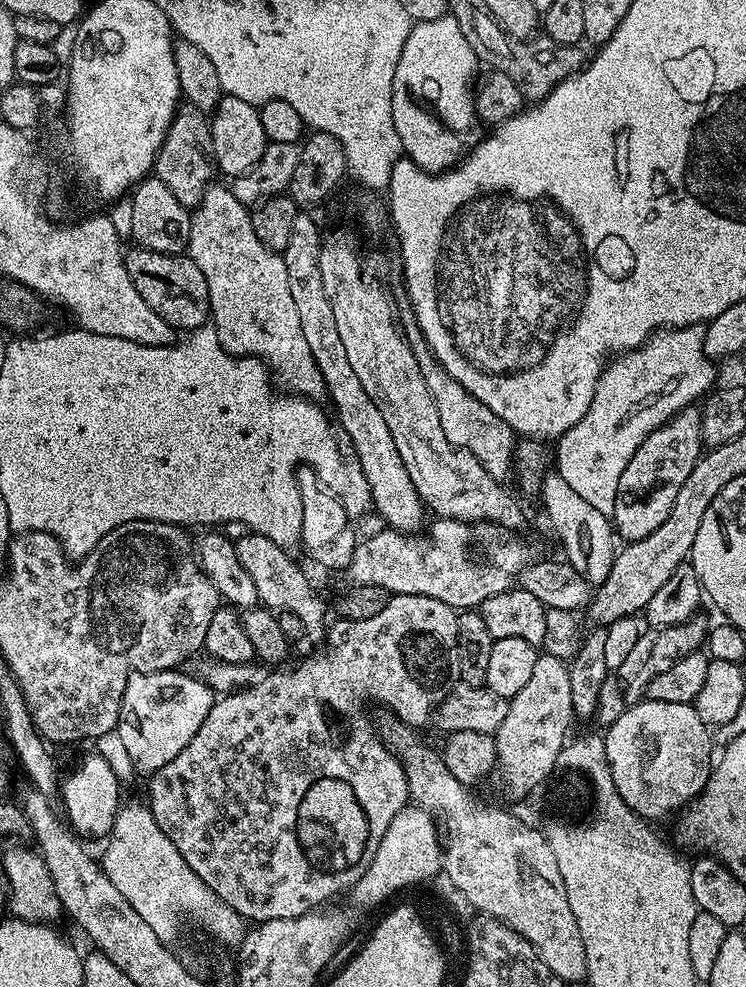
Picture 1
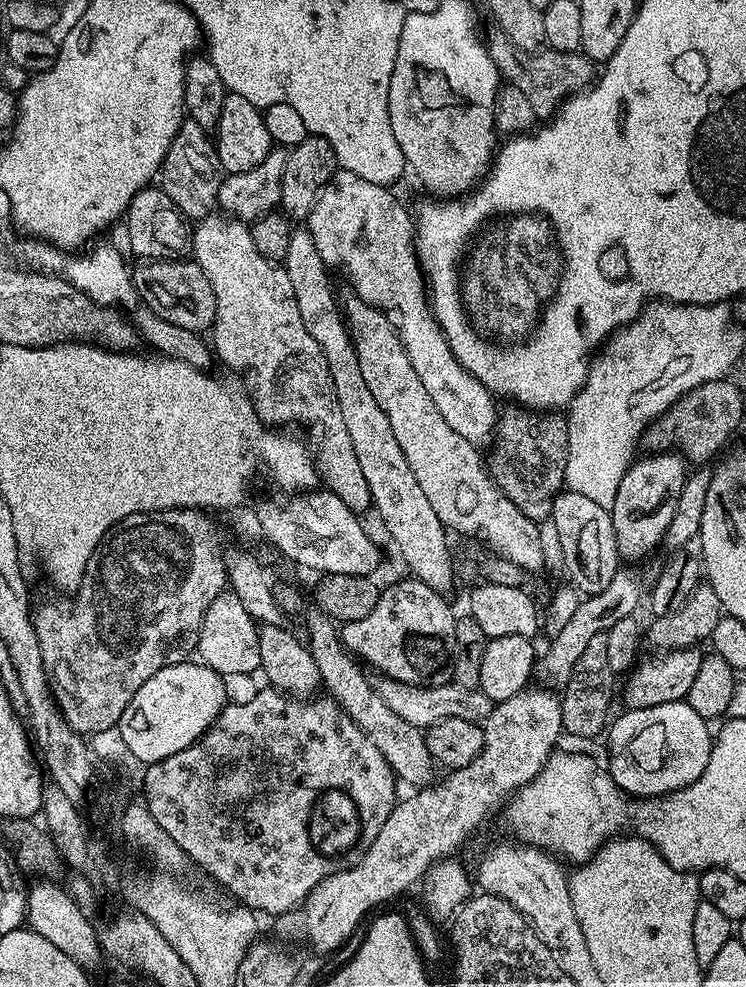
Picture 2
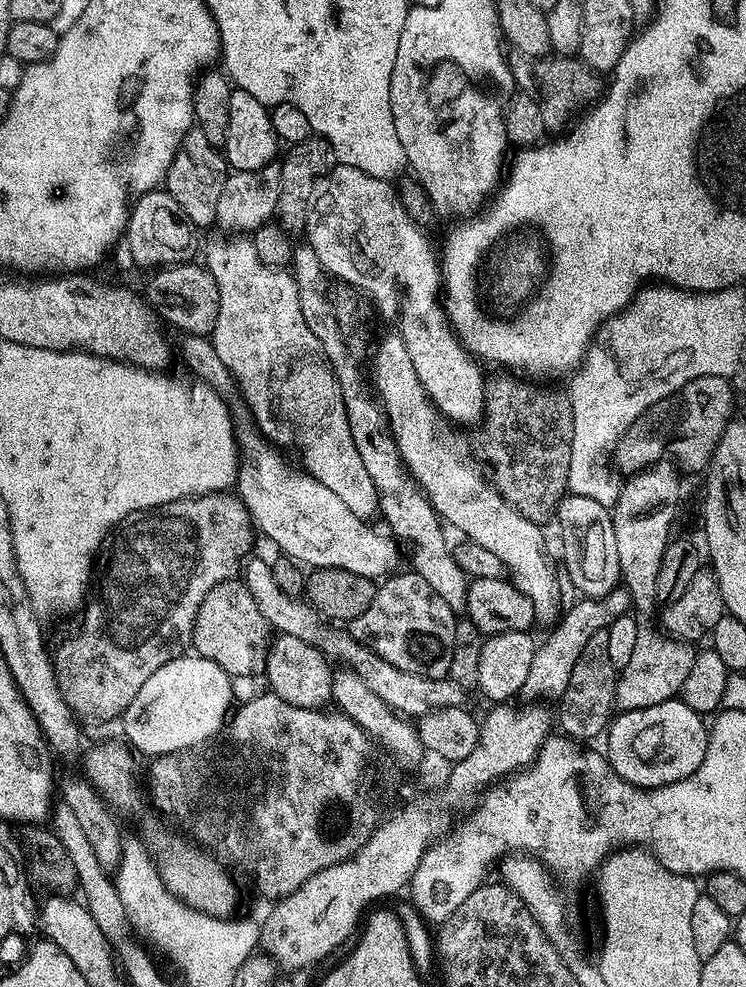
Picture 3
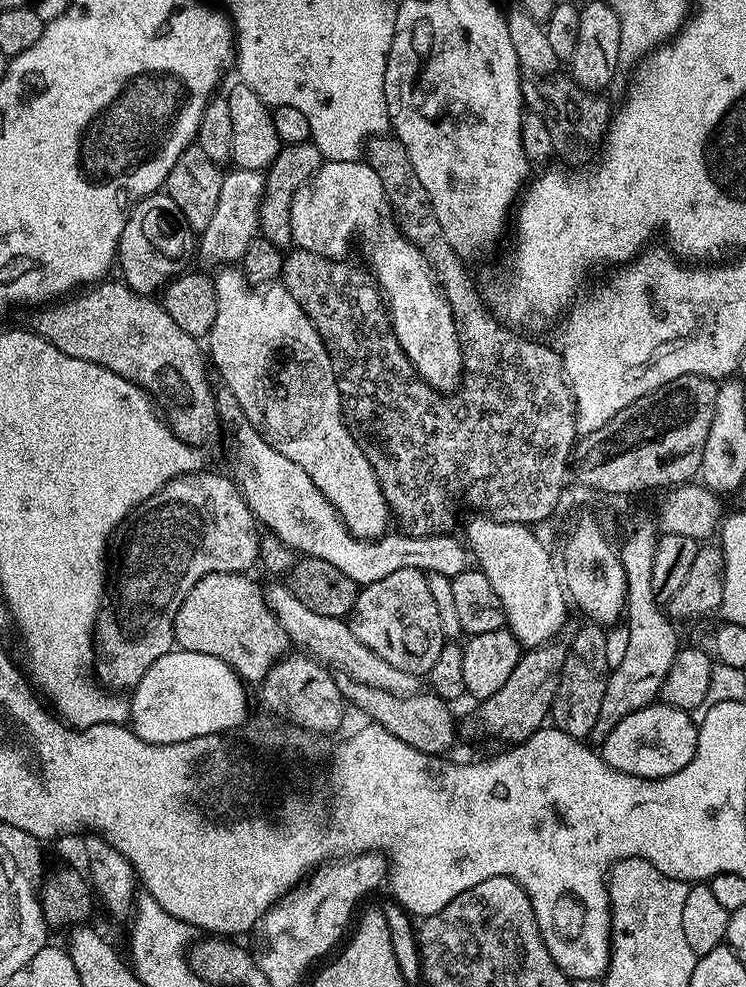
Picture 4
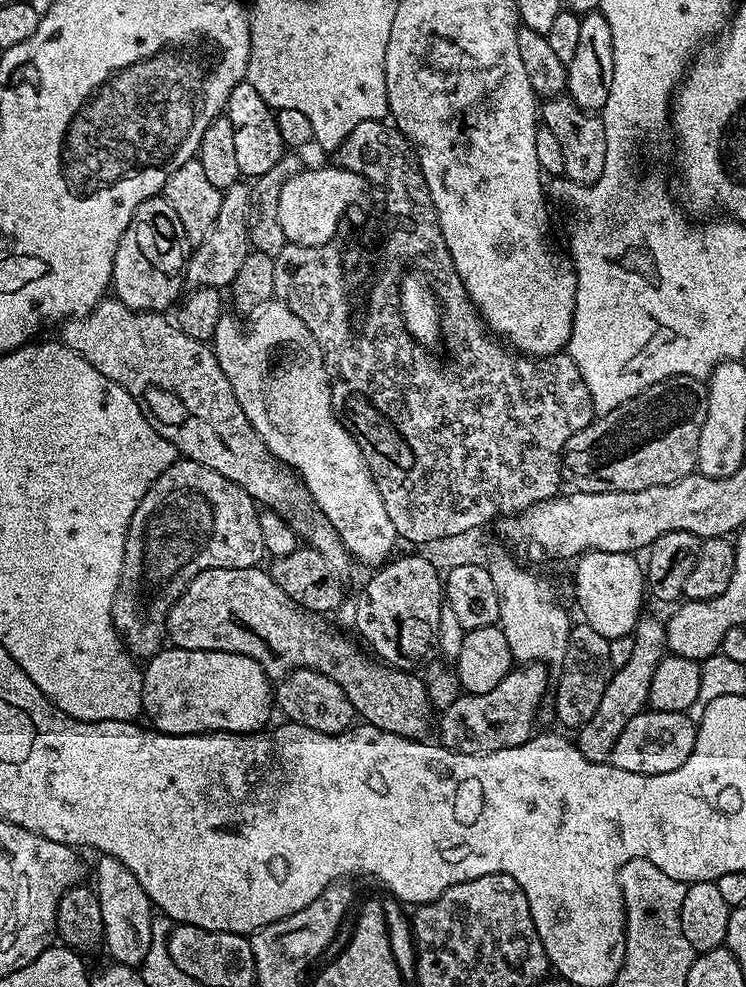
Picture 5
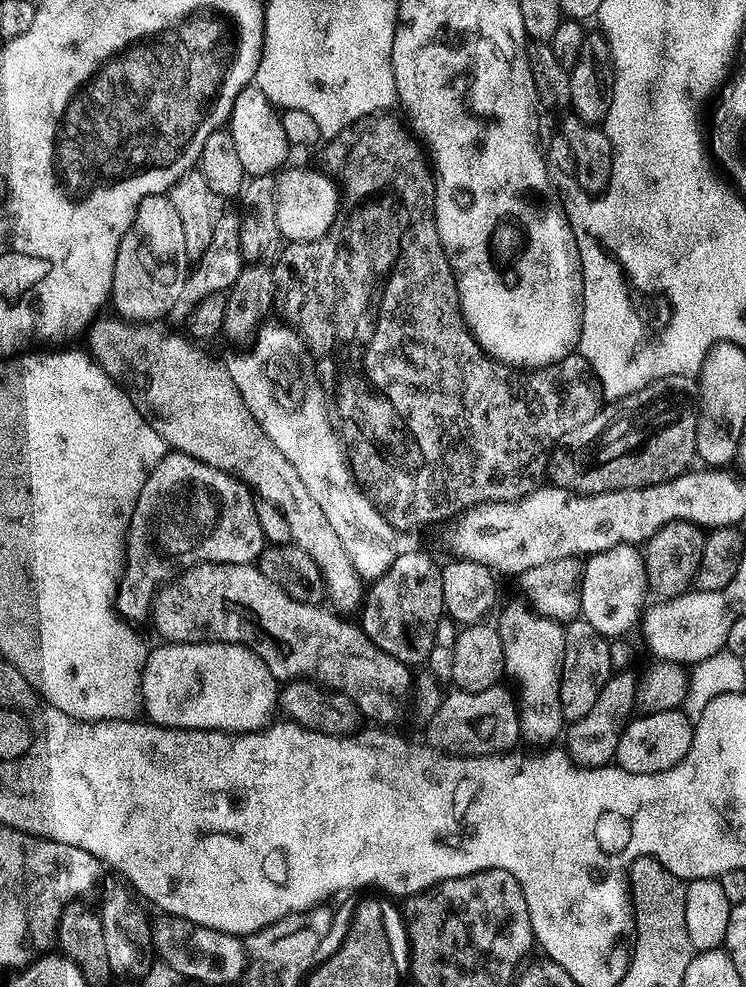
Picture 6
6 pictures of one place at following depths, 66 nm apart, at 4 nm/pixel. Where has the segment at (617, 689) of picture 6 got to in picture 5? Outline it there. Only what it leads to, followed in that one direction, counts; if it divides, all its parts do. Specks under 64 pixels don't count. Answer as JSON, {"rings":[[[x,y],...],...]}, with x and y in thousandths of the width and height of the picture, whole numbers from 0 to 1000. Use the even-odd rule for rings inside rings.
{"rings":[[[867,626],[855,628],[850,639],[850,663],[845,663],[845,671],[839,671],[839,675],[822,680],[796,725],[771,743],[772,758],[791,772],[808,774],[819,771],[823,752],[828,752],[828,744],[834,744],[839,732],[857,721],[865,720],[871,699],[871,687],[877,683],[886,665],[893,661],[886,636],[887,632],[879,628],[867,628]]]}

